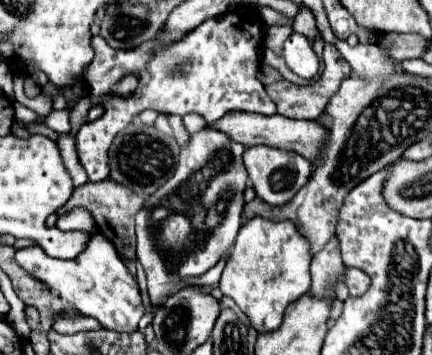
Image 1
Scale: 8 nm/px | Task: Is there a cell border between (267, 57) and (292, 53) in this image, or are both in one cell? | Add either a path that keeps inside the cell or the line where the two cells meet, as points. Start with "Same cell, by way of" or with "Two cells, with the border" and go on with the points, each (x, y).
Two cells, with the border (280, 55), (281, 58), (285, 60), (287, 68), (289, 68), (291, 72), (297, 74), (297, 76), (301, 76), (301, 78), (305, 79), (316, 78)

